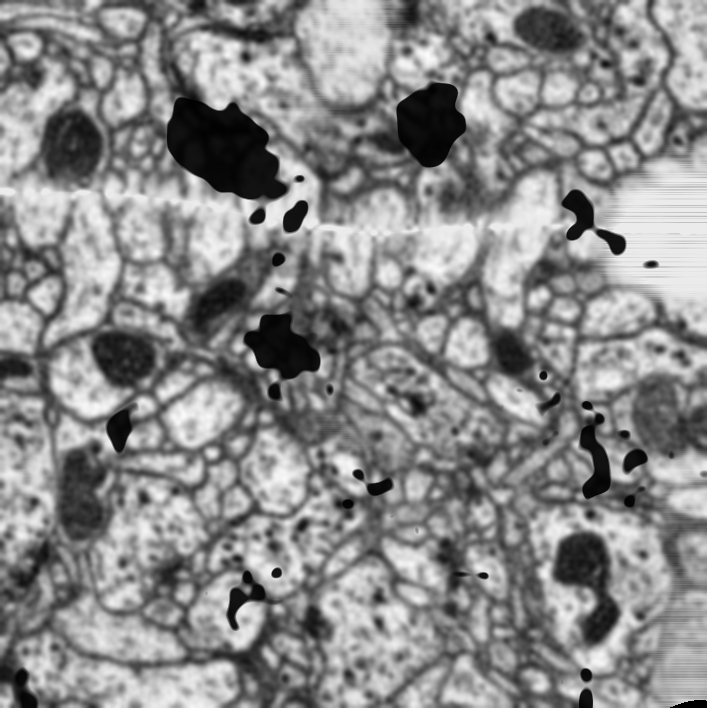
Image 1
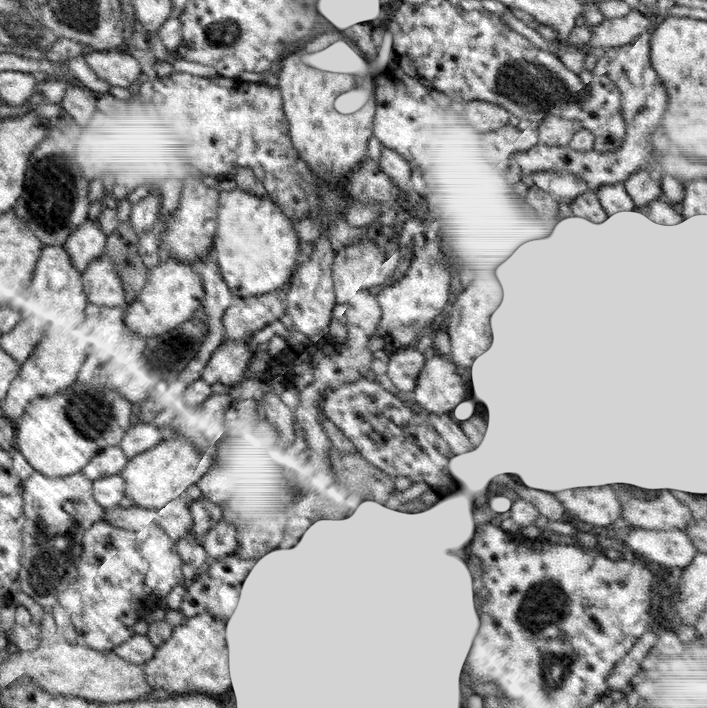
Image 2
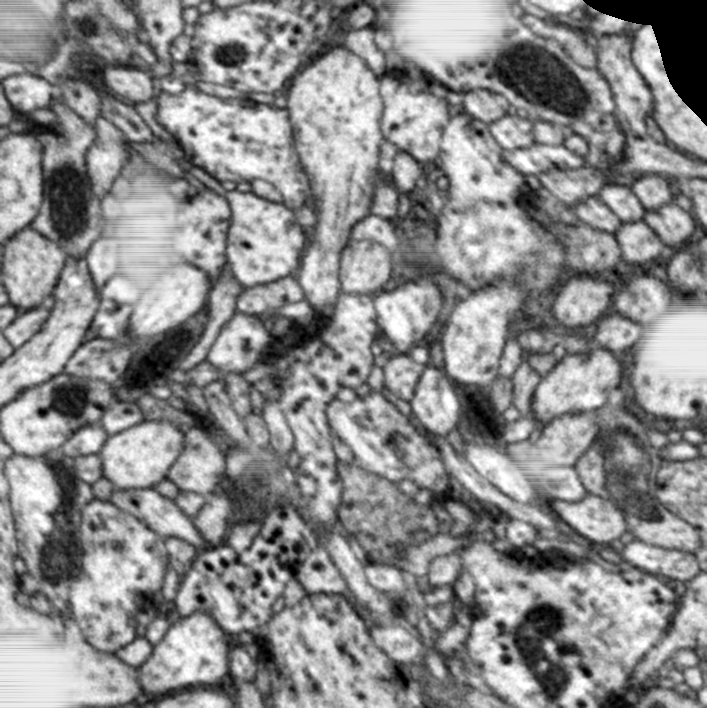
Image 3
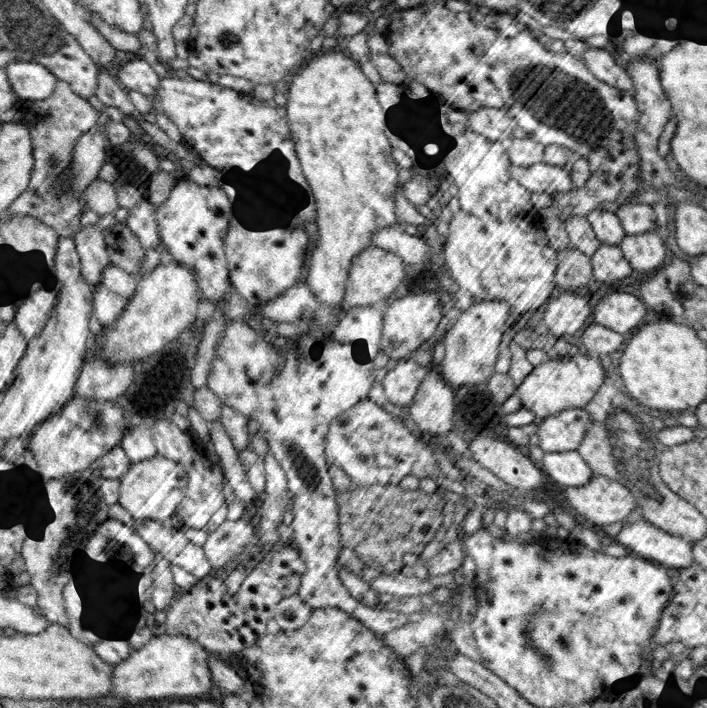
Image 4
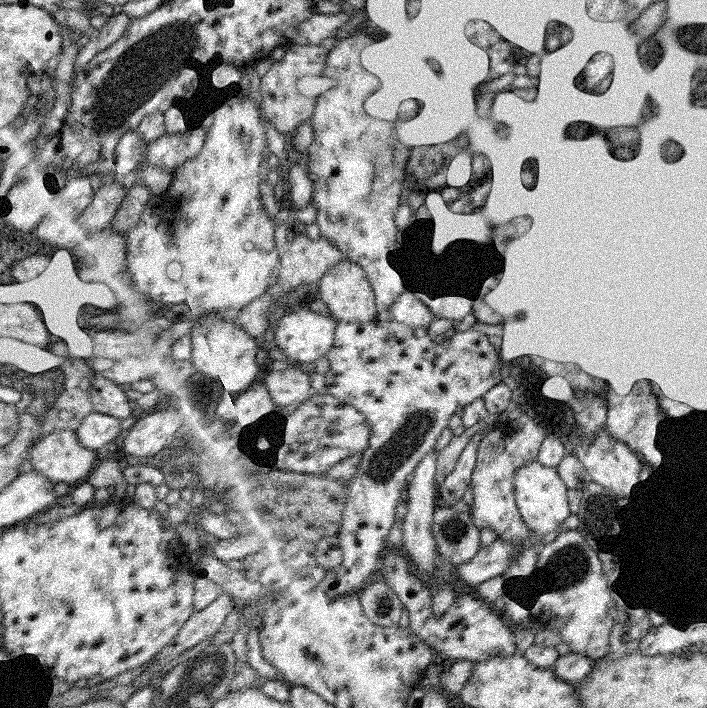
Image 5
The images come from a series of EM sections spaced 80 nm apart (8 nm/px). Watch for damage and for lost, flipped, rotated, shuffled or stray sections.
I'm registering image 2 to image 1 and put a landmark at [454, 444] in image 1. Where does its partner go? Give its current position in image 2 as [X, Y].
[425, 481]

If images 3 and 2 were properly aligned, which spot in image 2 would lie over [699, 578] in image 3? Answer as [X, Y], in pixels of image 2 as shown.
[692, 564]

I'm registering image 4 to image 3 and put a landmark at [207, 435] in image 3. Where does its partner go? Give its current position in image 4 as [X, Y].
[215, 475]

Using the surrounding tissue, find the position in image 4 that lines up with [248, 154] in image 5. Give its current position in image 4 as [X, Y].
[463, 179]

